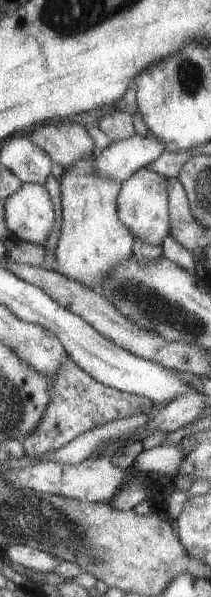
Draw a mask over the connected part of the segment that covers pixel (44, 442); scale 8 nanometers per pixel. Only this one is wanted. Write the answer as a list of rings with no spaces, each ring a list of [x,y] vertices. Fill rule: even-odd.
[[[64,356],[63,365],[60,366],[59,373],[56,374],[50,402],[48,402],[36,430],[33,430],[32,434],[28,434],[20,442],[30,458],[40,460],[46,452],[62,448],[62,446],[68,444],[83,432],[88,432],[88,430],[92,430],[96,426],[104,426],[104,424],[108,424],[112,420],[148,413],[152,409],[152,405],[153,400],[149,398],[120,392],[115,388],[96,382],[72,358]]]

